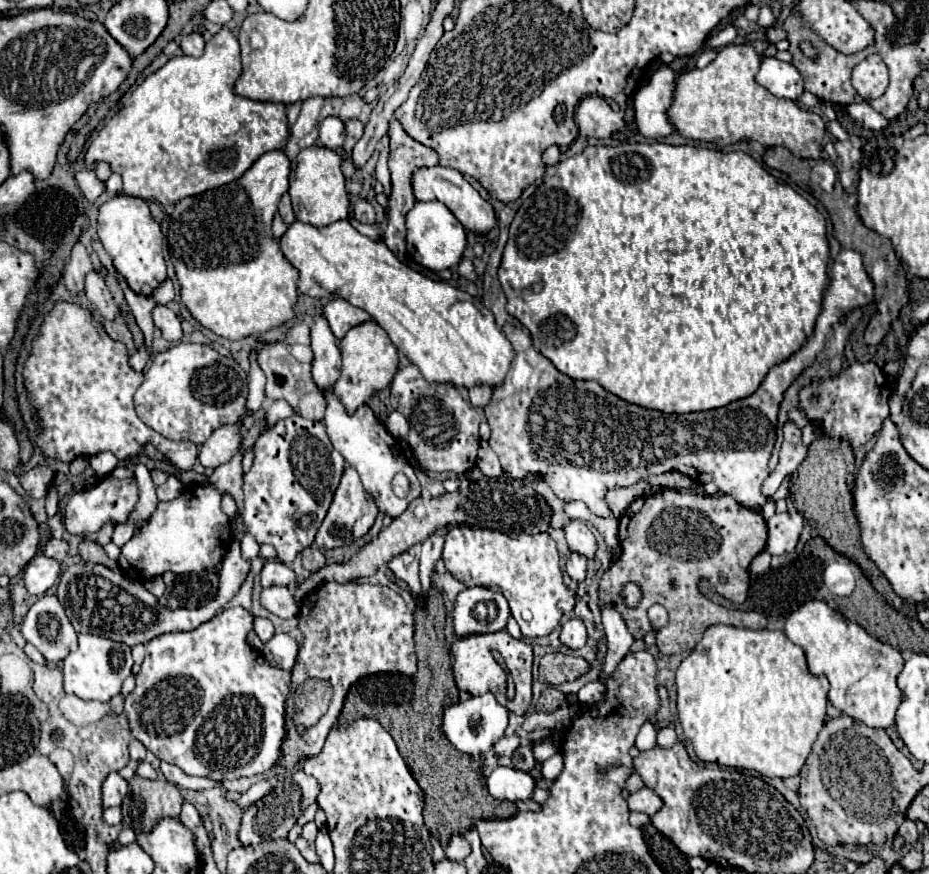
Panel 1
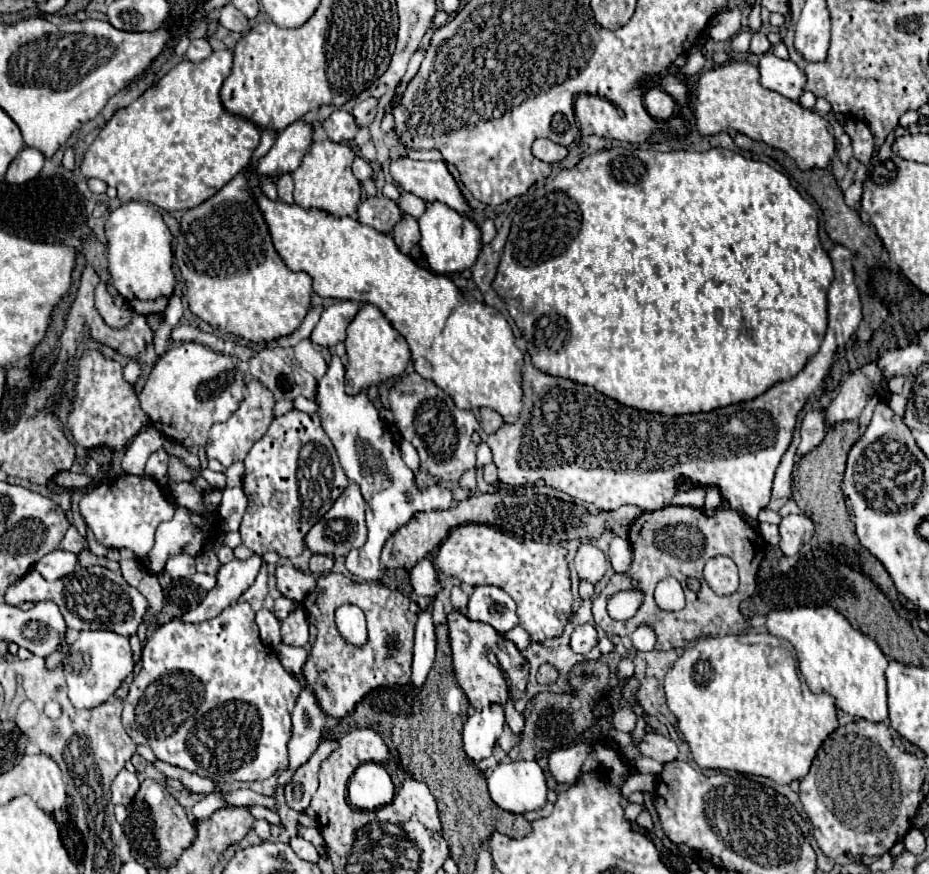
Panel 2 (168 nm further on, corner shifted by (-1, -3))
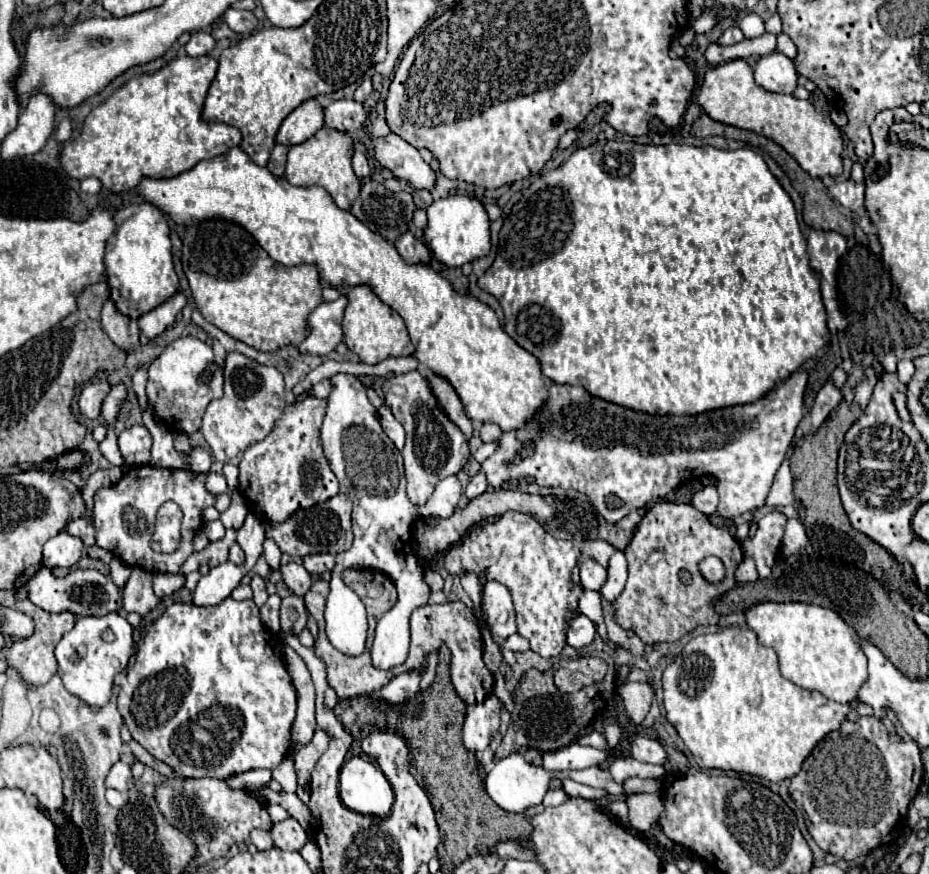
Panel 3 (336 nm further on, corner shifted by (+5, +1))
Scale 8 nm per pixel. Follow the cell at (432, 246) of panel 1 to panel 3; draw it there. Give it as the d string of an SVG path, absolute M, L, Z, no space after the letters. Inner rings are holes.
M457 194L439 198L427 208L427 218L429 218L429 226L423 234L423 240L439 262L447 266L463 266L465 262L489 254L489 246L491 246L489 216L483 202L479 202L477 198L457 196Z

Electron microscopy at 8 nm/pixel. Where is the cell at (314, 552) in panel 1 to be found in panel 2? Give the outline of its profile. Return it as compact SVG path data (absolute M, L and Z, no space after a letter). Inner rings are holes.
M313 554L309 560L309 568L313 574L325 574L331 570L331 566L333 566L333 560L323 554Z

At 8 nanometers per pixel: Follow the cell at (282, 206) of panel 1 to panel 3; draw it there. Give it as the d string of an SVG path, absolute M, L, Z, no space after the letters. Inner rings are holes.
M275 144L273 152L271 152L271 158L269 158L269 164L267 168L275 174L275 176L283 176L285 174L285 160L287 160L287 146L283 144Z

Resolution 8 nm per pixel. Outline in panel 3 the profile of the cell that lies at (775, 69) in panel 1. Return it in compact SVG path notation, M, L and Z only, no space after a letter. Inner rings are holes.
M781 52L759 58L755 66L755 82L767 92L793 94L793 90L797 88L797 72L793 60L789 60Z

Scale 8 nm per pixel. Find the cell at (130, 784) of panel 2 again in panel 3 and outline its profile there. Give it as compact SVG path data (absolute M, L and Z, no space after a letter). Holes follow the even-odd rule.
M119 760L119 762L109 770L105 784L107 784L107 788L115 788L115 790L119 790L119 792L127 792L127 790L133 786L131 766Z

